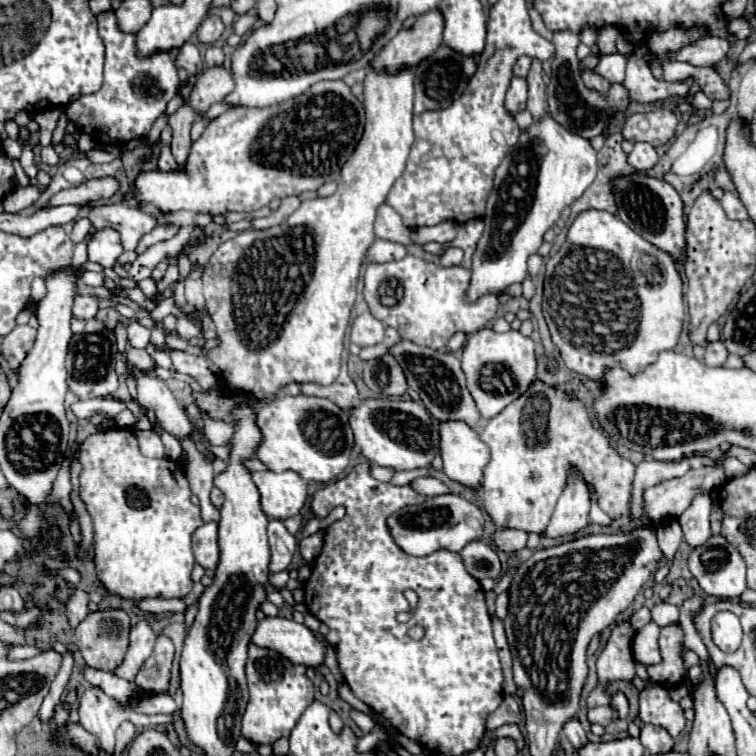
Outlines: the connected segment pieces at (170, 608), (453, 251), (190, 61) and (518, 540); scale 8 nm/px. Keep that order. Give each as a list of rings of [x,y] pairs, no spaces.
[[[143,599],[137,603],[139,609],[143,609],[145,613],[177,613],[177,611],[185,611],[185,603],[181,599]]]
[[[449,247],[441,257],[443,267],[451,267],[451,265],[459,265],[459,263],[461,263],[461,251],[457,247]]]
[[[185,43],[185,45],[179,49],[179,55],[177,55],[175,63],[177,63],[177,67],[187,69],[187,73],[191,73],[191,75],[201,75],[201,71],[203,71],[201,55],[199,55],[197,47],[191,45],[191,43]]]
[[[501,529],[495,533],[495,543],[503,551],[517,551],[527,545],[527,533],[517,529]]]

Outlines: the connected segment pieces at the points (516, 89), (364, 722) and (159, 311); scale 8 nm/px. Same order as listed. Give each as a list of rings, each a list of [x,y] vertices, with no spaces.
[[[513,77],[507,89],[507,97],[505,97],[507,113],[517,115],[519,111],[525,109],[525,101],[527,101],[527,83],[521,77]]]
[[[351,709],[351,719],[357,723],[357,727],[359,727],[363,733],[371,733],[371,731],[375,729],[375,723],[373,723],[369,717],[365,717],[365,713],[359,713],[359,711],[353,711],[353,709]]]
[[[173,298],[163,299],[157,305],[157,309],[155,309],[155,311],[149,312],[149,314],[151,317],[155,317],[155,319],[164,319],[167,315],[170,314],[176,316],[177,318],[187,318],[187,315],[175,306]]]

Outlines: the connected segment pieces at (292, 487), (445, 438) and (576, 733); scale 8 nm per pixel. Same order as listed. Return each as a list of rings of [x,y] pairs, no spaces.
[[[253,471],[253,483],[261,495],[261,509],[267,517],[287,519],[301,511],[307,499],[307,485],[295,471]]]
[[[441,421],[441,457],[449,479],[477,487],[483,479],[483,467],[489,459],[489,447],[465,421]]]
[[[577,719],[567,721],[565,727],[563,727],[563,733],[565,733],[565,737],[571,741],[571,745],[575,749],[581,749],[581,747],[585,747],[585,743],[589,743],[587,735],[585,735],[585,731],[583,731],[583,727],[581,727],[581,723]]]

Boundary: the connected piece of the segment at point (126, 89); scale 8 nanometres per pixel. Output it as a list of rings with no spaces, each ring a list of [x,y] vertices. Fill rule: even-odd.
[[[113,11],[97,15],[99,35],[105,43],[105,81],[93,95],[81,95],[65,107],[67,121],[75,123],[81,133],[87,133],[93,143],[123,145],[133,137],[145,137],[155,119],[165,111],[165,105],[177,95],[177,67],[167,51],[139,55],[135,33],[125,33],[117,25]]]

